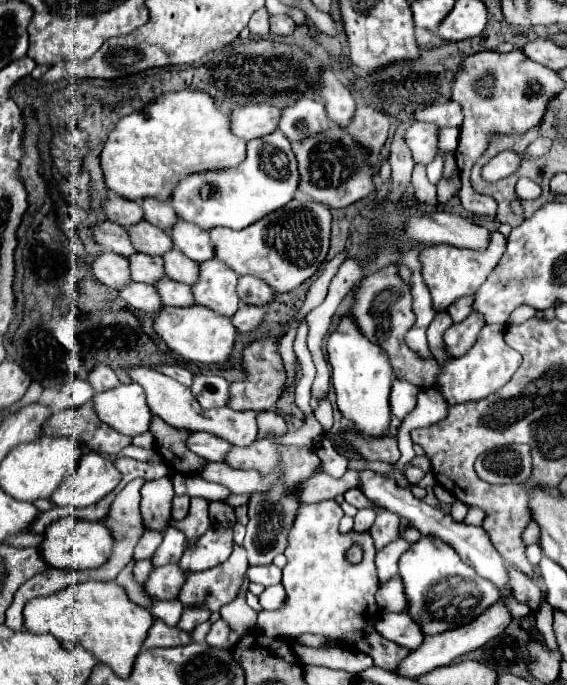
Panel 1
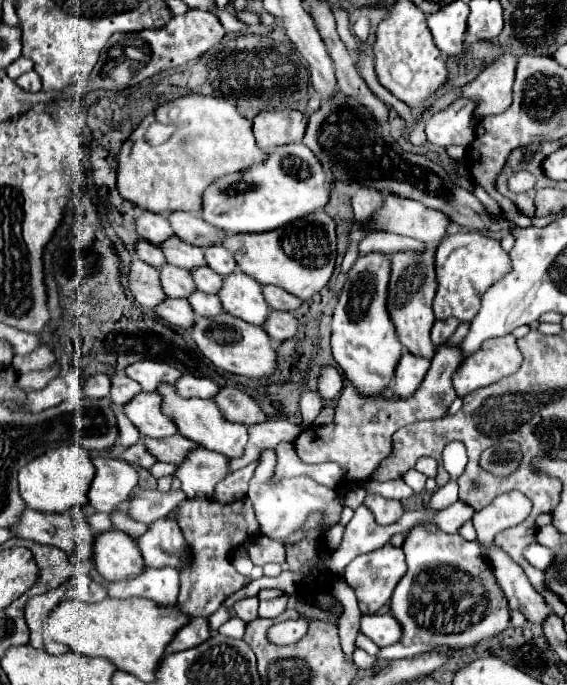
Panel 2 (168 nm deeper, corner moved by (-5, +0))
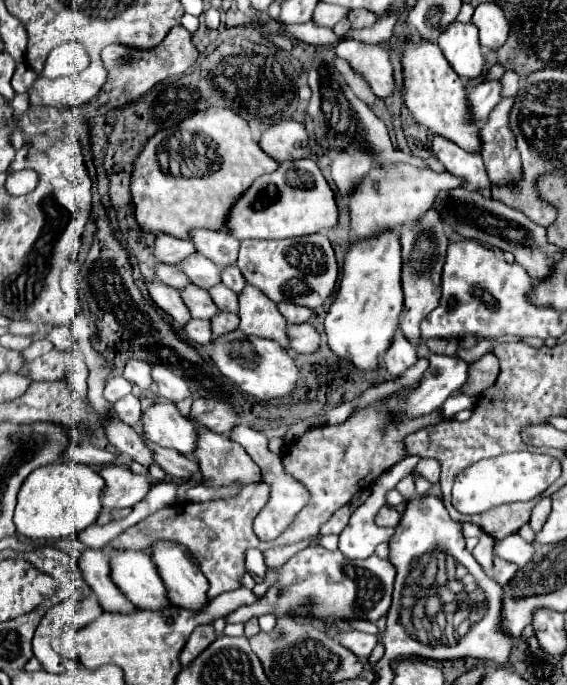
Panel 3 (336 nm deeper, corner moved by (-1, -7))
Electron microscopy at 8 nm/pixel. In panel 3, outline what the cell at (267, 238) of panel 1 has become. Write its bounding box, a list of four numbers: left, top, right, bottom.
[237,235,339,309]

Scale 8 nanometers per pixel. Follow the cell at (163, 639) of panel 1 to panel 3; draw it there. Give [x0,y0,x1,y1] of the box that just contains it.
[179,625,217,667]

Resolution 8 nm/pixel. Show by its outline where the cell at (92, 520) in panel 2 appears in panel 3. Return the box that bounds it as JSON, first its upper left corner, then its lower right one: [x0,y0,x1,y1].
[151,543,209,613]

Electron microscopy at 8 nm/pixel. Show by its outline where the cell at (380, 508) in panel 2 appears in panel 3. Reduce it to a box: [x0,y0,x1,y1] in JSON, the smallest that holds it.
[375,505,399,527]

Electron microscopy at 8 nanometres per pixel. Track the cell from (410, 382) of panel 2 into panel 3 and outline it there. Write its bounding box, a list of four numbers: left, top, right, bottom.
[383,331,417,375]

